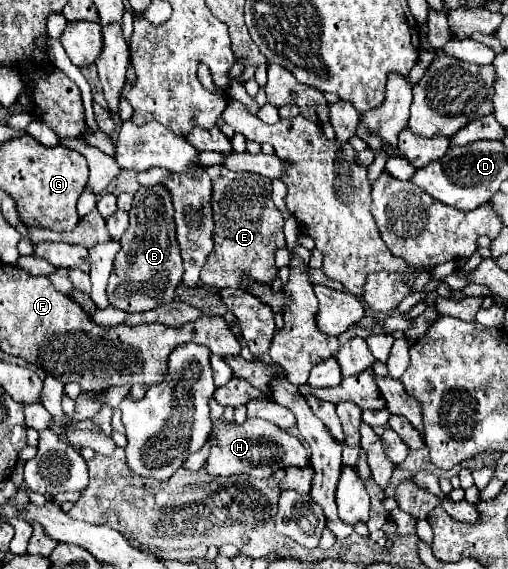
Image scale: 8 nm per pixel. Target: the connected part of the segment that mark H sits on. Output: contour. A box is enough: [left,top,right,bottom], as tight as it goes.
[204,418,310,478]

